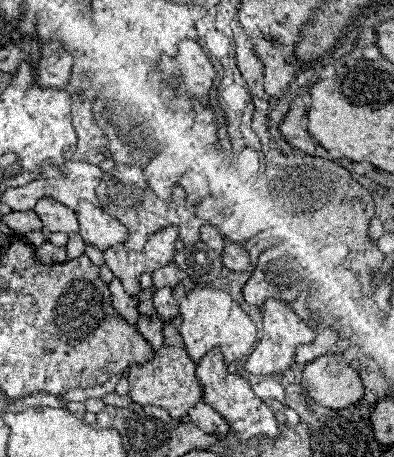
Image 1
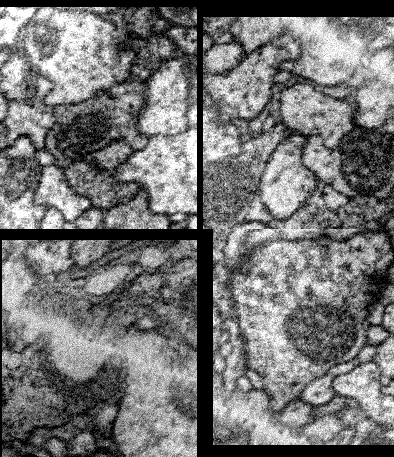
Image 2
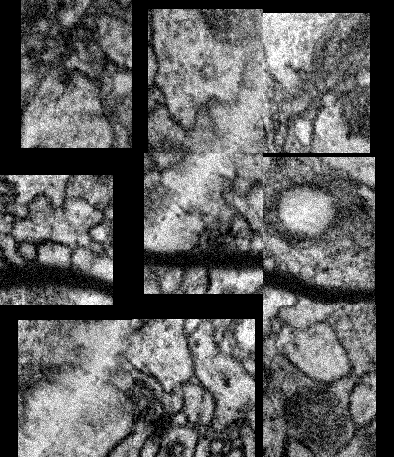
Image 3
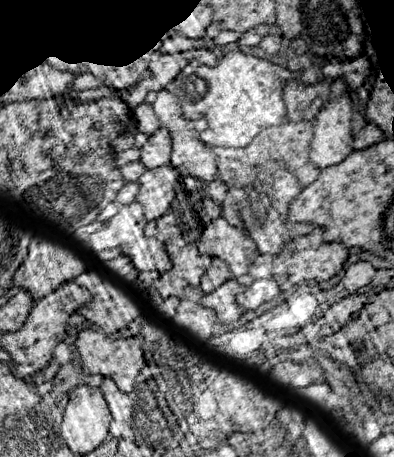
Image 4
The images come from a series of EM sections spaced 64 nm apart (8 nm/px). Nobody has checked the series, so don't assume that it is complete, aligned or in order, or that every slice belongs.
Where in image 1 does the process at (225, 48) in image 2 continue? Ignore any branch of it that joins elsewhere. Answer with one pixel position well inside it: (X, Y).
(207, 418)

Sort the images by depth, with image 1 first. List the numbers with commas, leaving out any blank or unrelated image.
1, 4, 3, 2

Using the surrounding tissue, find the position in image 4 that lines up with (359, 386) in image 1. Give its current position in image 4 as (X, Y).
(91, 448)

